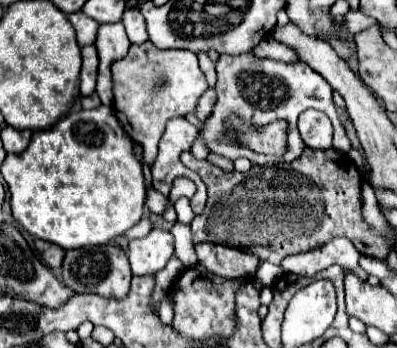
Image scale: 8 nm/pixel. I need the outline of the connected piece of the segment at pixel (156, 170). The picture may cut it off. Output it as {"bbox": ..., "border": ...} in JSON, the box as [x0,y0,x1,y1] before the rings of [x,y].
{"bbox":[152,118,206,214],"border":[[[172,118],[166,124],[166,132],[160,138],[160,146],[158,146],[158,156],[152,164],[152,186],[168,196],[174,178],[186,176],[196,184],[196,194],[190,198],[192,210],[194,214],[202,214],[204,210],[204,202],[206,202],[206,186],[200,180],[200,176],[194,170],[188,170],[182,162],[180,162],[180,154],[184,150],[190,150],[192,142],[198,136],[198,128],[192,126],[190,122],[186,122],[184,118]]]}

